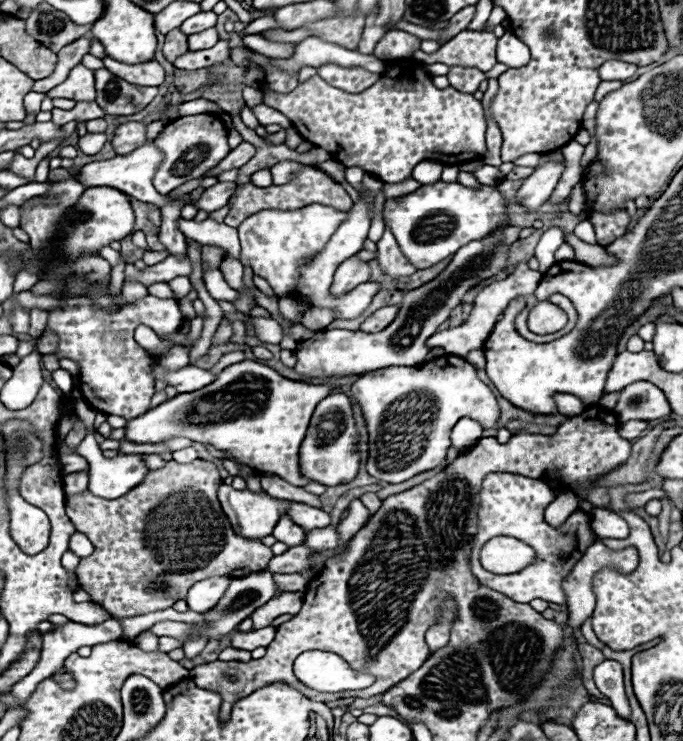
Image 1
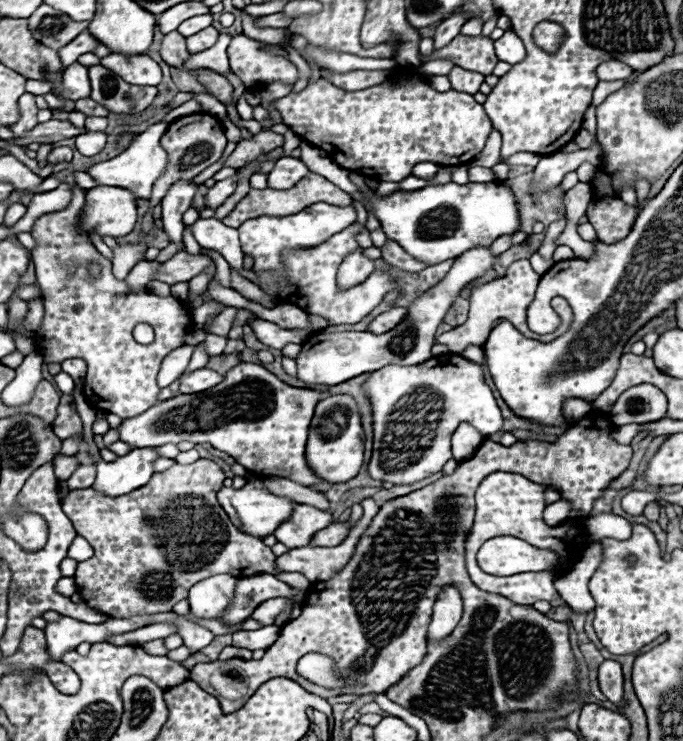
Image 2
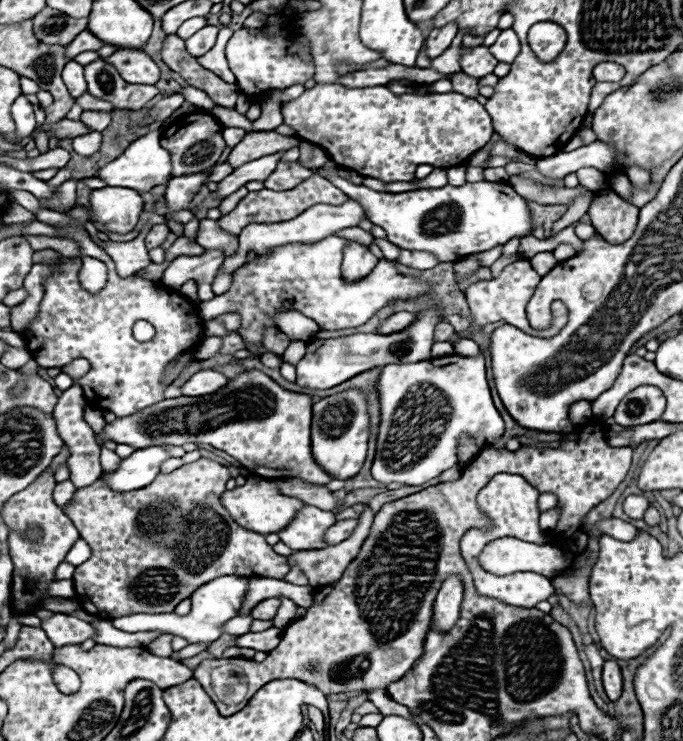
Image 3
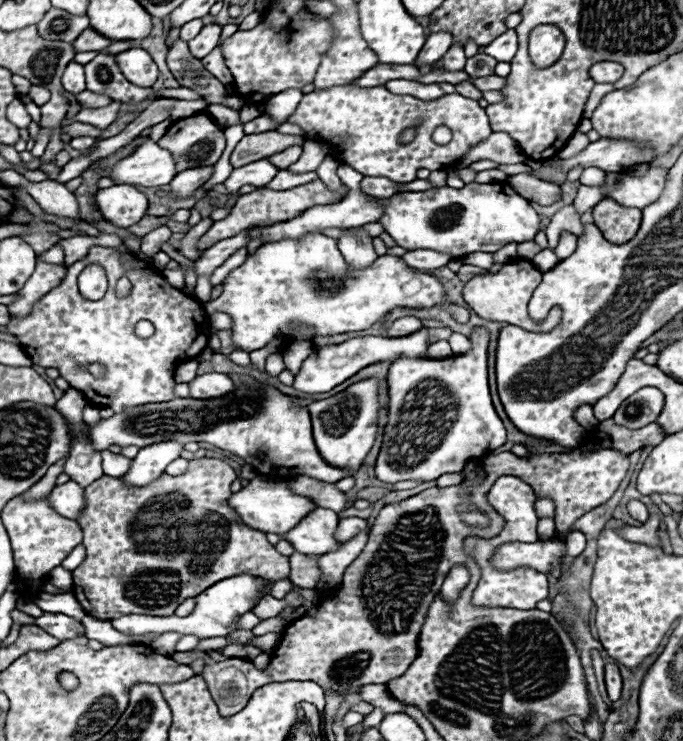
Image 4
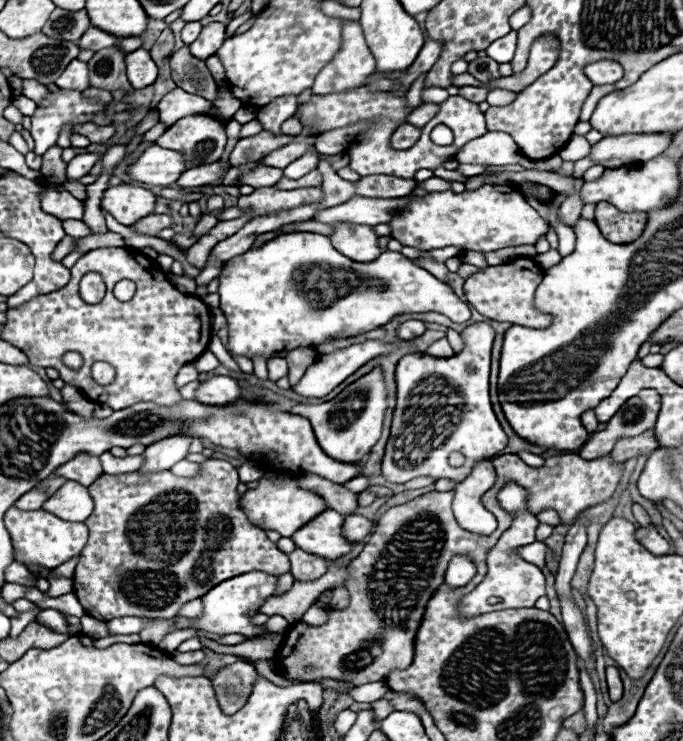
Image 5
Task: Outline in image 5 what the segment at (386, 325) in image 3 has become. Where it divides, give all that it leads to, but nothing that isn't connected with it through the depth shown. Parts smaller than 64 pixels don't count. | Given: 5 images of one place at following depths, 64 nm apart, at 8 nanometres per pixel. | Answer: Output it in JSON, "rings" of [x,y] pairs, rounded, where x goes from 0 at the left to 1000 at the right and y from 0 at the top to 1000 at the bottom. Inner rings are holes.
{"rings":[[[594,432],[594,435],[589,435],[580,443],[580,453],[589,456],[589,459],[603,459],[609,453],[618,453],[621,445],[624,445],[621,435],[615,435],[615,432]]]}

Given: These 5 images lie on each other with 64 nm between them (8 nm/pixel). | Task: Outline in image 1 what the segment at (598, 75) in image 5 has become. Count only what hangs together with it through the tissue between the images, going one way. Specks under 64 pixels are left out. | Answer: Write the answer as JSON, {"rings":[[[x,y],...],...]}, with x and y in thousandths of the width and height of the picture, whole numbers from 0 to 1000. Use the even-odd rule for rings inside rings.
{"rings":[[[887,81],[878,89],[878,105],[881,108],[919,108],[934,94],[931,86],[911,84],[911,81]]]}

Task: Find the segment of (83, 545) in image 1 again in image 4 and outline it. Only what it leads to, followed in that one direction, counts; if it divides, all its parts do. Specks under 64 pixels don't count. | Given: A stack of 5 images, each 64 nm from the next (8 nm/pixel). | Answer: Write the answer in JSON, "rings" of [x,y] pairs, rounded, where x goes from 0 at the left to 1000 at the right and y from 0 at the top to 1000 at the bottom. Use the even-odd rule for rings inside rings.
{"rings":[[[114,734],[114,737],[97,750],[97,756],[91,758],[91,764],[94,764],[97,769],[108,769],[111,764],[117,764],[117,761],[123,758],[123,753],[126,753],[126,740],[123,740],[120,734]]]}

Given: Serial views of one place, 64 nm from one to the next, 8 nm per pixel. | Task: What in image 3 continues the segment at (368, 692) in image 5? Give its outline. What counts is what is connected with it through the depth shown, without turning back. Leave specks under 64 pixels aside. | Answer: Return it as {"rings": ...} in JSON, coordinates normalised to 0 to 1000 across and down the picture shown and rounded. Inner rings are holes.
{"rings":[[[542,934],[542,937],[539,937],[539,945],[548,947],[562,966],[568,966],[568,964],[583,964],[583,966],[592,966],[594,972],[606,974],[606,966],[600,964],[600,958],[597,958],[594,953],[577,947],[565,934]]]}

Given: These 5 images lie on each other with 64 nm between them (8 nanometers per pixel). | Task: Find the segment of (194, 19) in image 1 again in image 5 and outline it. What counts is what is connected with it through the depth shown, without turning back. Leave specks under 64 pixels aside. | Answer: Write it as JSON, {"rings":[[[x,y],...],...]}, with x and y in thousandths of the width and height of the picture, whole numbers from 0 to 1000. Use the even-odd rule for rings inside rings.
{"rings":[[[275,30],[266,38],[266,54],[269,54],[269,59],[278,59],[281,54],[287,54],[287,49],[293,46],[293,40],[296,40],[296,32],[293,30]]]}

